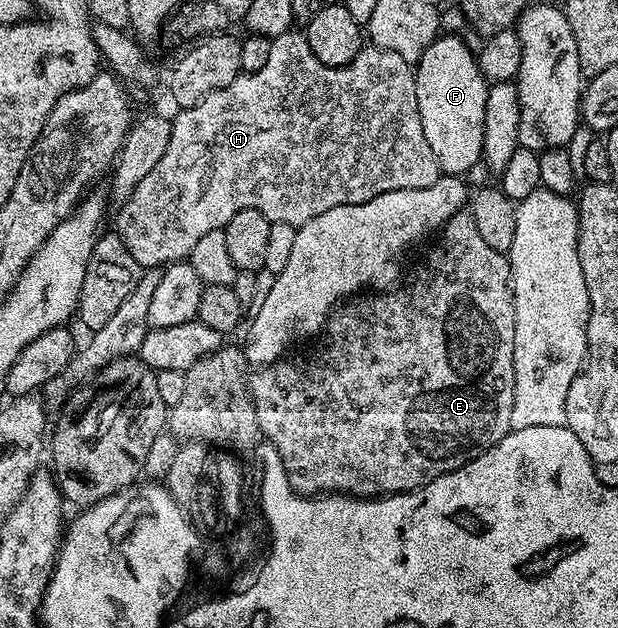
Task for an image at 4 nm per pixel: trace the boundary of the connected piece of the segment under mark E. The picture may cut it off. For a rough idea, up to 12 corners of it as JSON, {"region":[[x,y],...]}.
{"region":[[510,259],[414,279],[249,375],[298,494],[407,494],[510,433]]}

